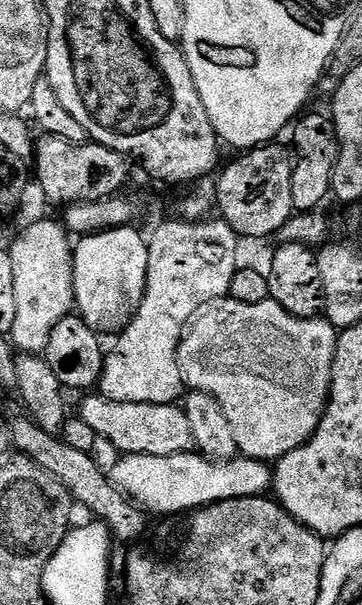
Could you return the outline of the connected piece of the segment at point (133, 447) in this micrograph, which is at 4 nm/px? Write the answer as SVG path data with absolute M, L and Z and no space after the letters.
M100 396L89 398L81 406L81 418L85 421L85 426L89 430L94 430L101 438L106 438L115 449L121 450L122 455L127 454L142 454L143 456L175 456L176 454L183 454L194 449L193 437L191 436L191 424L187 424L187 416L184 409L180 405L174 404L168 406L167 404L151 404L150 402L112 402Z

